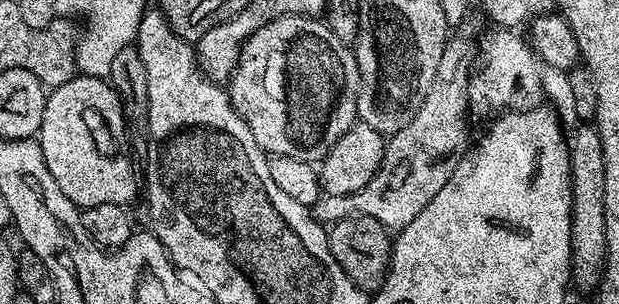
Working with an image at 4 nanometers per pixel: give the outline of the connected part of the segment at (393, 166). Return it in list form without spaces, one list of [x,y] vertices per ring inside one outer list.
[[[454,33],[447,38],[432,89],[428,89],[428,97],[424,99],[420,113],[416,113],[404,129],[389,136],[382,168],[355,195],[323,194],[312,208],[319,223],[333,225],[357,213],[376,217],[376,221],[380,221],[387,231],[397,233],[416,221],[420,209],[424,209],[424,205],[428,205],[428,201],[432,201],[432,197],[448,185],[448,177],[452,177],[471,142],[470,131],[466,128],[470,94],[470,75],[466,66],[473,51],[475,54],[476,43],[464,36]]]

